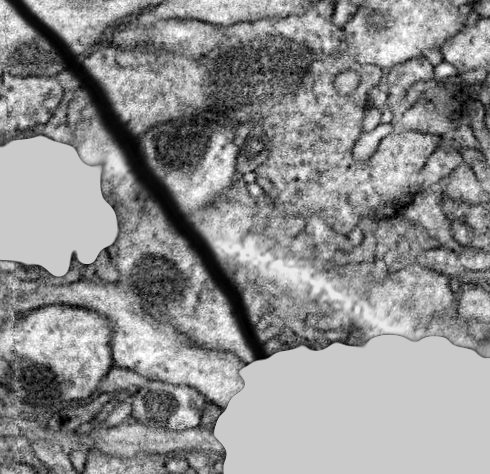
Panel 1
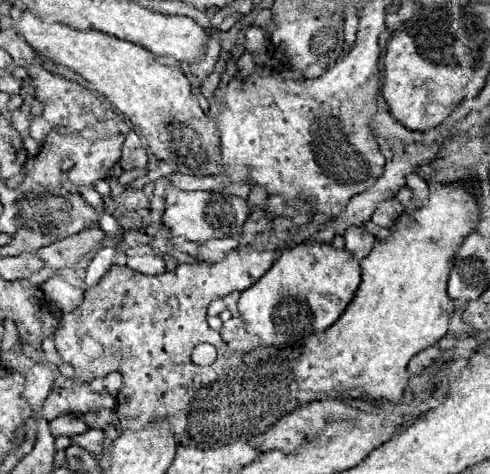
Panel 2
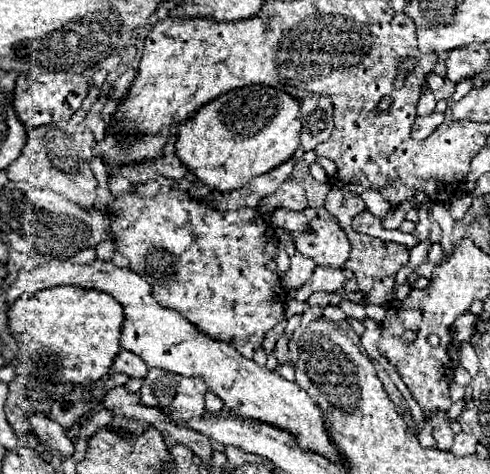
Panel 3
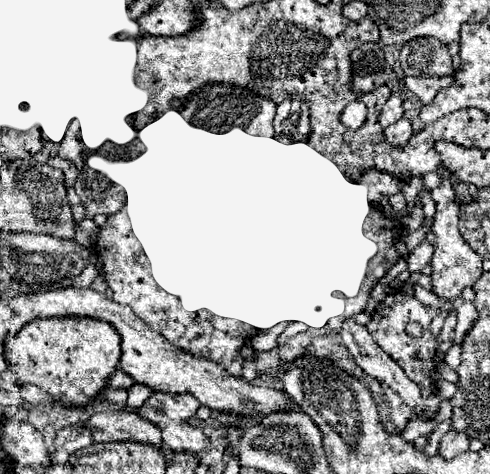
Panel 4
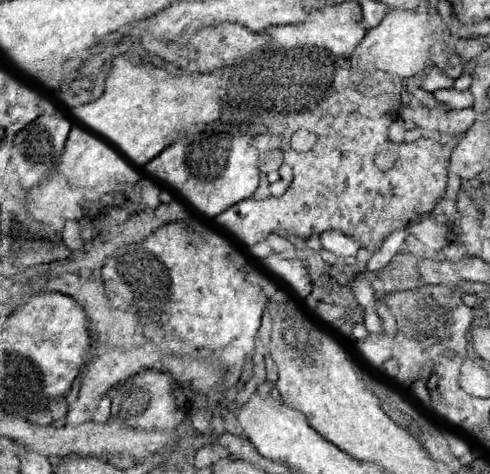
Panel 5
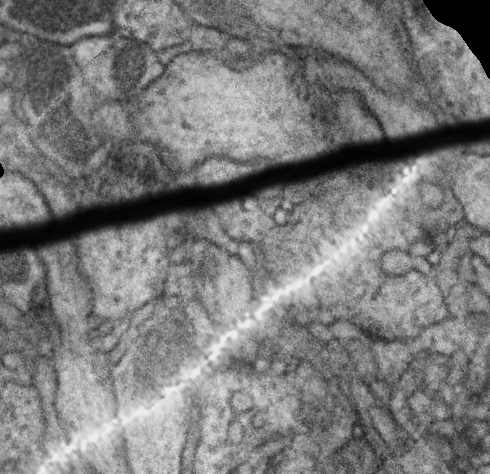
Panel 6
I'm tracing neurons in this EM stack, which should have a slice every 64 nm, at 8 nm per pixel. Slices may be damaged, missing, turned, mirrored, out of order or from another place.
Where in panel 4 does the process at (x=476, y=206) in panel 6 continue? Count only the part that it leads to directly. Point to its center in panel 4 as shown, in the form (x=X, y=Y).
(x=414, y=3)

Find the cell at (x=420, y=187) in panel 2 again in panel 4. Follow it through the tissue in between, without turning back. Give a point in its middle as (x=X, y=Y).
(x=34, y=199)

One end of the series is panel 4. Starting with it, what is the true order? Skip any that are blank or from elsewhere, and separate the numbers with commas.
4, 3, 1, 6, 5, 2

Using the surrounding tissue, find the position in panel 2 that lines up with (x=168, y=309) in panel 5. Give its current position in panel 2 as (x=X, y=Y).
(x=313, y=134)

